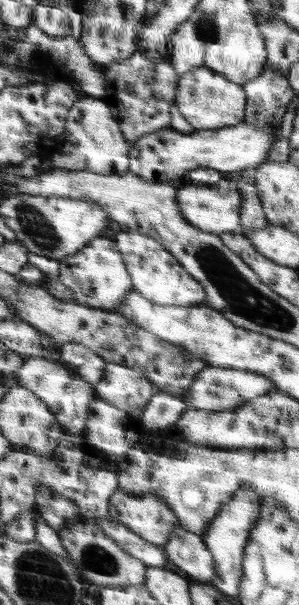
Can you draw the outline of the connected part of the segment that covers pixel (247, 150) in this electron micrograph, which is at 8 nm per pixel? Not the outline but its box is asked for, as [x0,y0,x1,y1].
[130,124,279,183]

